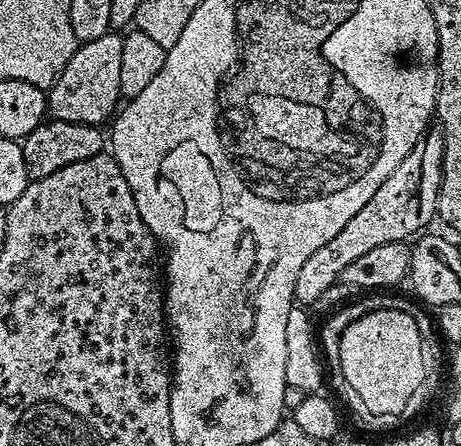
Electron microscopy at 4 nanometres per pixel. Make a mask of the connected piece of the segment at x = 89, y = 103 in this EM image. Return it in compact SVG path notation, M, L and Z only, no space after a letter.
M94 38L94 42L80 44L70 62L66 62L64 69L56 75L56 80L47 89L47 115L62 122L107 125L113 119L122 100L119 88L122 46L123 42L106 42L103 38L102 42Z

